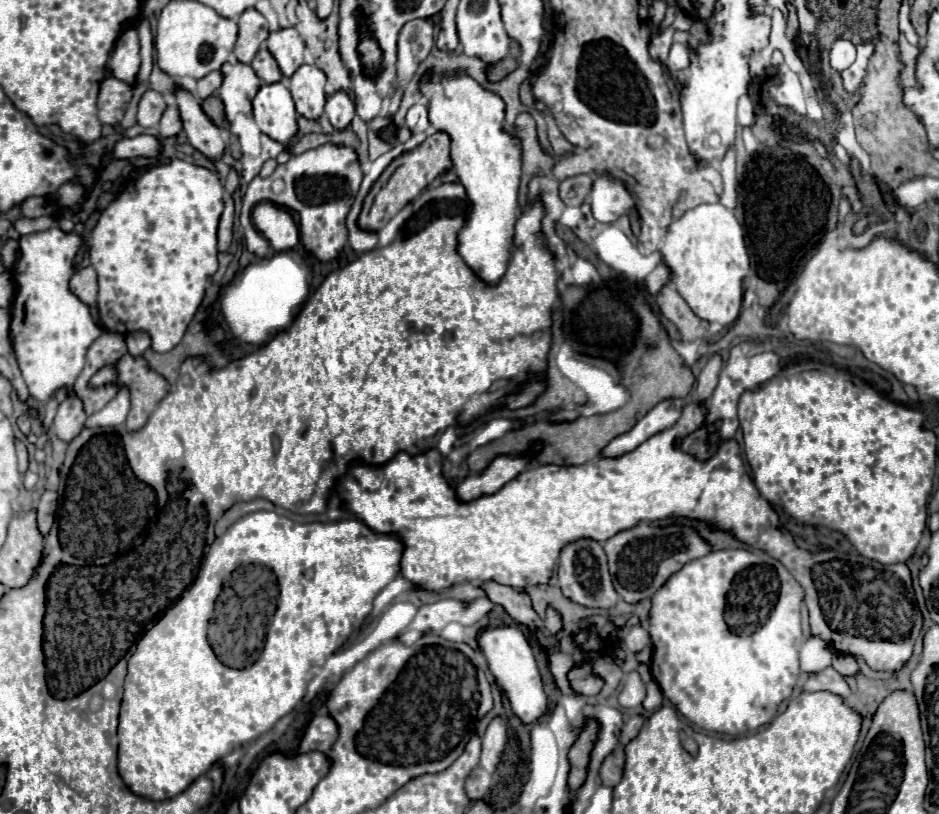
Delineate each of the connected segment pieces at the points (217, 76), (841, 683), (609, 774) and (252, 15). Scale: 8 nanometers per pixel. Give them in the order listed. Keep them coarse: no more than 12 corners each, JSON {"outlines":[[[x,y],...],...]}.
{"outlines":[[[210,72],[198,80],[196,94],[208,98],[222,86],[224,74]],[[834,668],[812,674],[804,684],[808,692],[828,690],[848,698],[844,676]],[[624,748],[614,750],[600,768],[604,786],[622,778]],[[250,8],[240,16],[234,46],[238,62],[250,64],[270,34],[268,22]]]}

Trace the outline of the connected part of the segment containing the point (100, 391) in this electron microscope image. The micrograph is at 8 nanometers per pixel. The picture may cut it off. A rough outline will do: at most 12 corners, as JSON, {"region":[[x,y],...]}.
{"region":[[82,378],[74,386],[74,394],[84,408],[100,408],[118,392],[118,386],[88,388]]}

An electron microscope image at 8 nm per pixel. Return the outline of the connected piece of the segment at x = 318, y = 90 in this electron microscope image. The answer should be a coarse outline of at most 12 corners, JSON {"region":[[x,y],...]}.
{"region":[[300,66],[288,80],[296,112],[324,114],[326,74]]}

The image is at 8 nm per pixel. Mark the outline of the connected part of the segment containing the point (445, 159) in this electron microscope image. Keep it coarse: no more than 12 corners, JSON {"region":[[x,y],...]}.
{"region":[[444,132],[382,172],[358,226],[378,232],[452,168]]}

